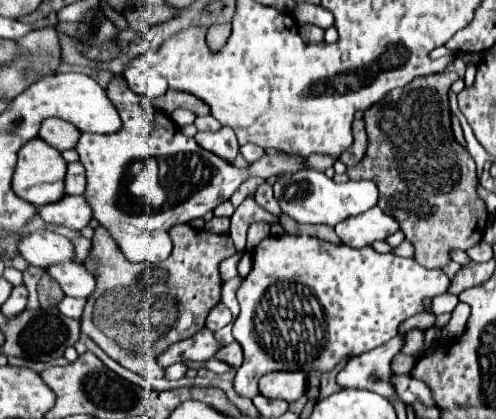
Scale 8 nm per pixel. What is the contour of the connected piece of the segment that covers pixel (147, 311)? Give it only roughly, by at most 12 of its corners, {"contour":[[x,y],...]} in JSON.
{"contour":[[176,224],[160,264],[98,226],[82,332],[162,378],[156,356],[220,302],[228,234]]}

